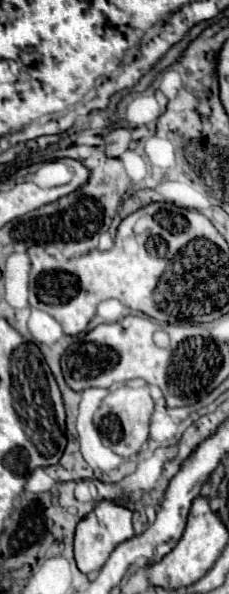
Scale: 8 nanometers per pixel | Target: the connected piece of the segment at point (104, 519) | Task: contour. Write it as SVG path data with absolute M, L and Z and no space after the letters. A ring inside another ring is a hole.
M103 499L95 505L95 509L91 513L85 515L85 519L79 521L77 531L75 531L75 561L77 567L83 573L93 573L97 569L101 569L105 565L105 561L109 559L111 551L125 539L133 537L133 511L125 505L117 505L115 501Z

